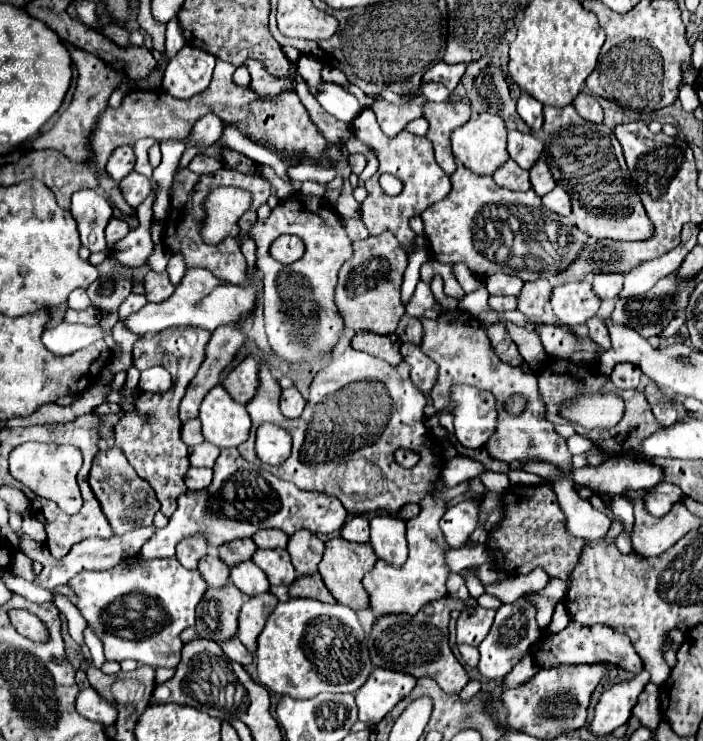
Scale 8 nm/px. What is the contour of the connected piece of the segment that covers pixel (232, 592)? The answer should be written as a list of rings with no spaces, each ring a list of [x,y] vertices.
[[[234,586],[208,588],[196,608],[196,632],[200,638],[224,644],[238,632],[238,614],[244,594]]]

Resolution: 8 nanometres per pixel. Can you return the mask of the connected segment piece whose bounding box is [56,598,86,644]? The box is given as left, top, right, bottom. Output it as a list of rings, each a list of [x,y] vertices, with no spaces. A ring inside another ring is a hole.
[[[56,598],[56,606],[58,610],[66,616],[68,620],[68,630],[70,630],[70,636],[78,642],[78,644],[84,644],[84,628],[86,628],[86,620],[78,614],[78,610],[66,600],[66,598]]]

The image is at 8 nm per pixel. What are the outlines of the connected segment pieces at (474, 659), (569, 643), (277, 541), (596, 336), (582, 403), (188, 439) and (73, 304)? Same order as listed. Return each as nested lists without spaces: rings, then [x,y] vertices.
[[[460,646],[458,648],[460,650],[460,654],[462,654],[462,658],[464,658],[464,662],[468,664],[468,666],[476,666],[478,664],[478,648],[472,648],[472,646]]]
[[[570,620],[568,626],[558,634],[544,634],[540,638],[532,658],[540,668],[552,668],[552,666],[558,666],[558,664],[608,662],[608,664],[616,664],[616,666],[620,666],[624,670],[630,670],[630,672],[640,672],[642,670],[642,662],[640,662],[634,646],[630,644],[628,636],[608,628],[606,624],[584,626],[584,624],[576,624],[576,620]]]
[[[260,530],[252,536],[258,548],[286,548],[288,536],[280,530]]]
[[[594,316],[592,320],[588,320],[588,322],[586,322],[586,326],[588,326],[588,334],[590,334],[590,338],[592,338],[594,342],[598,342],[602,350],[608,350],[612,342],[610,342],[608,328],[606,328],[606,324],[604,324],[604,318]]]
[[[584,394],[570,400],[562,416],[582,424],[586,430],[612,428],[624,414],[624,402],[616,394]]]
[[[188,420],[188,424],[182,426],[182,440],[186,442],[186,446],[196,446],[200,442],[204,442],[202,430],[200,430],[200,420]]]
[[[78,288],[78,290],[74,290],[72,294],[70,294],[70,298],[68,298],[68,308],[72,308],[72,310],[86,310],[90,306],[90,300],[88,300],[88,296],[86,296],[86,290],[82,288]]]

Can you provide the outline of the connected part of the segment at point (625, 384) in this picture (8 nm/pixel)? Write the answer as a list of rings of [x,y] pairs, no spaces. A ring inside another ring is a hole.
[[[618,364],[612,370],[610,378],[618,390],[636,390],[636,388],[640,388],[642,372],[634,364]]]

